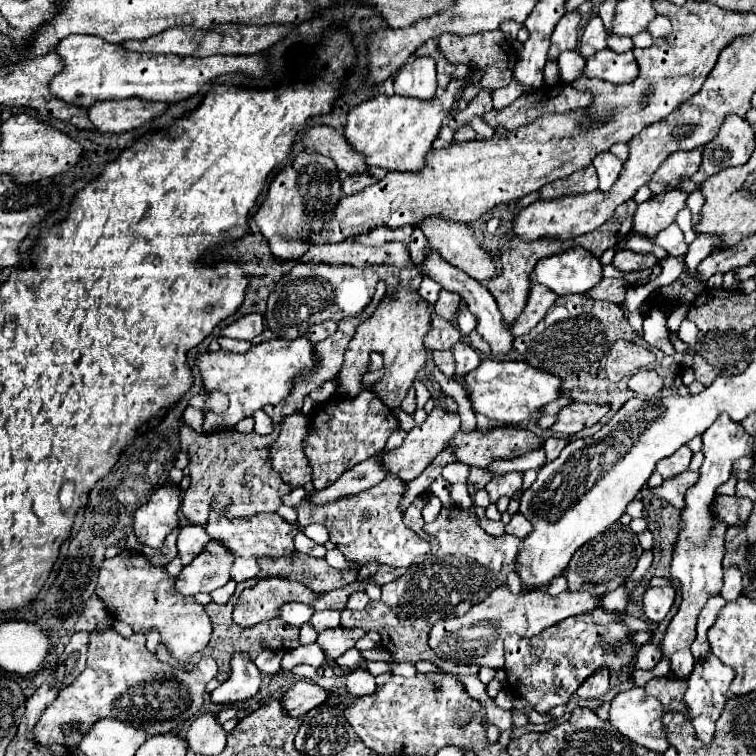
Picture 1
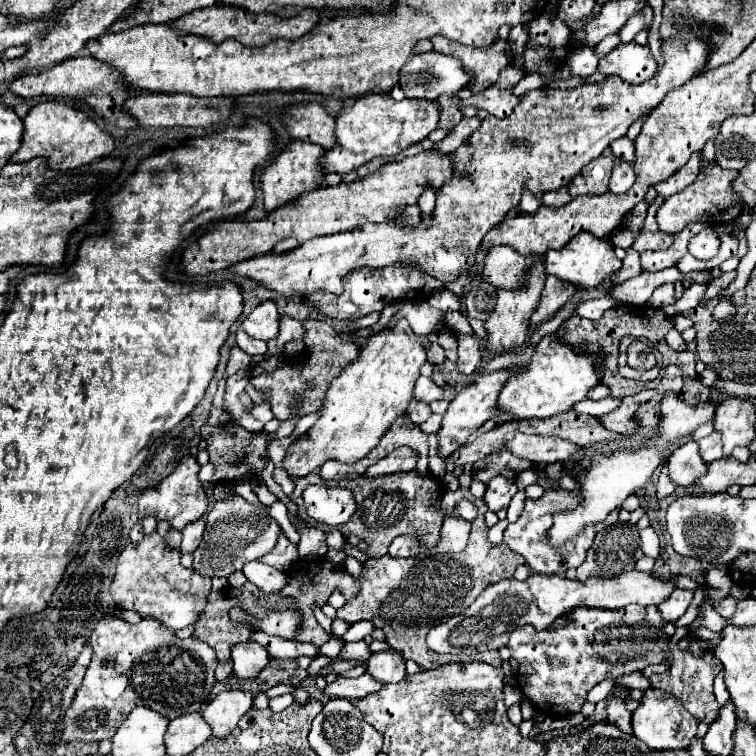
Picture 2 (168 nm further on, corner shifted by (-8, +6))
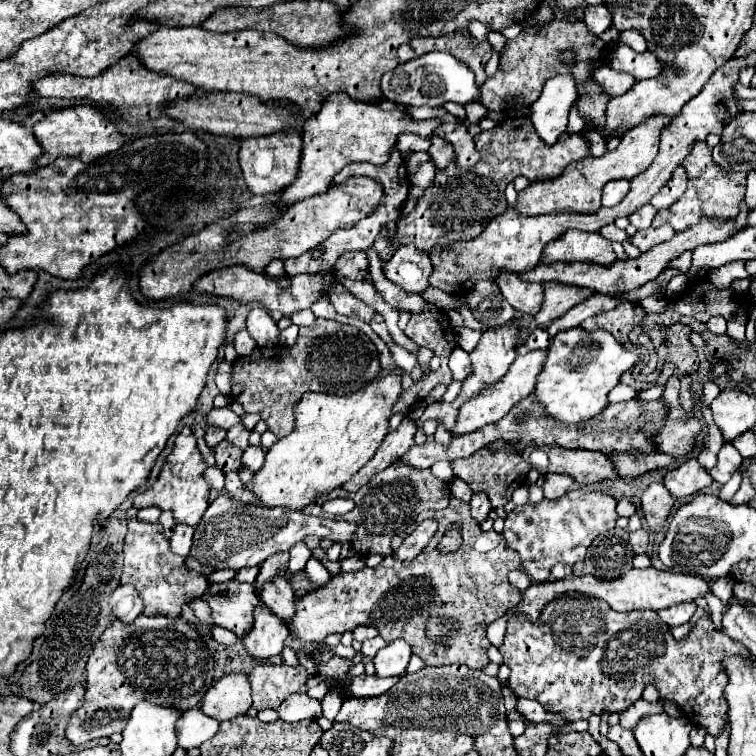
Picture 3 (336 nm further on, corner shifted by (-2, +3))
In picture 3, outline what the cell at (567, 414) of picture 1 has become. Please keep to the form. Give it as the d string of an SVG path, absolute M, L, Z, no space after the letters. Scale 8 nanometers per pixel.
M670 378L666 382L666 392L662 396L664 400L668 400L670 414L662 430L656 434L656 442L658 442L660 452L668 452L672 456L686 456L698 446L698 438L704 426L700 418L696 418L694 414L682 412L678 392L680 392L678 380Z

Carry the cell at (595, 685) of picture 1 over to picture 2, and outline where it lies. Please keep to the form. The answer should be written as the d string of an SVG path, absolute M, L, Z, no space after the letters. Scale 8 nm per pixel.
M614 695L614 697L608 697L606 703L608 703L608 707L606 707L608 709L608 721L614 723L616 727L620 727L626 733L632 733L632 727L630 727L630 711L626 709L624 699L618 697L618 695Z

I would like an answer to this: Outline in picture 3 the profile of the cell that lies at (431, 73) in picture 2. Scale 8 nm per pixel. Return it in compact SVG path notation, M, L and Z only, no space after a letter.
M430 52L406 64L398 64L394 72L382 76L380 90L386 100L404 106L442 106L446 102L466 106L480 100L480 88L476 86L472 70L448 52Z

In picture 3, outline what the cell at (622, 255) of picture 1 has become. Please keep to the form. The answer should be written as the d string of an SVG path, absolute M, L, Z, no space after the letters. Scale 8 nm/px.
M664 224L664 226L660 226L660 228L638 230L638 232L634 234L634 238L632 238L632 244L634 244L640 252L644 252L644 250L650 250L652 246L656 246L656 244L662 244L662 242L670 240L674 234L676 234L676 230L672 230L672 226L668 226L668 224Z

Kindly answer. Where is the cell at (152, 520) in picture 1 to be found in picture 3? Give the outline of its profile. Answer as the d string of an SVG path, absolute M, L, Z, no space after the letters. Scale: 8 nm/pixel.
M184 426L182 432L176 436L174 448L168 454L158 480L154 482L154 486L150 486L146 492L138 494L134 498L134 506L138 508L146 508L146 506L158 506L162 510L172 510L174 512L174 520L186 522L190 526L196 526L200 522L200 518L204 516L208 502L210 502L210 486L204 480L204 470L208 468L208 464L204 462L196 438L192 434L190 426Z

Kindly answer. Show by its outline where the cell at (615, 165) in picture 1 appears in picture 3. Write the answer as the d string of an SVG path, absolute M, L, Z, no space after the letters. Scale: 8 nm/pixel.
M612 180L604 186L602 190L602 206L610 208L610 206L616 206L624 200L624 196L628 194L630 190L630 180Z

